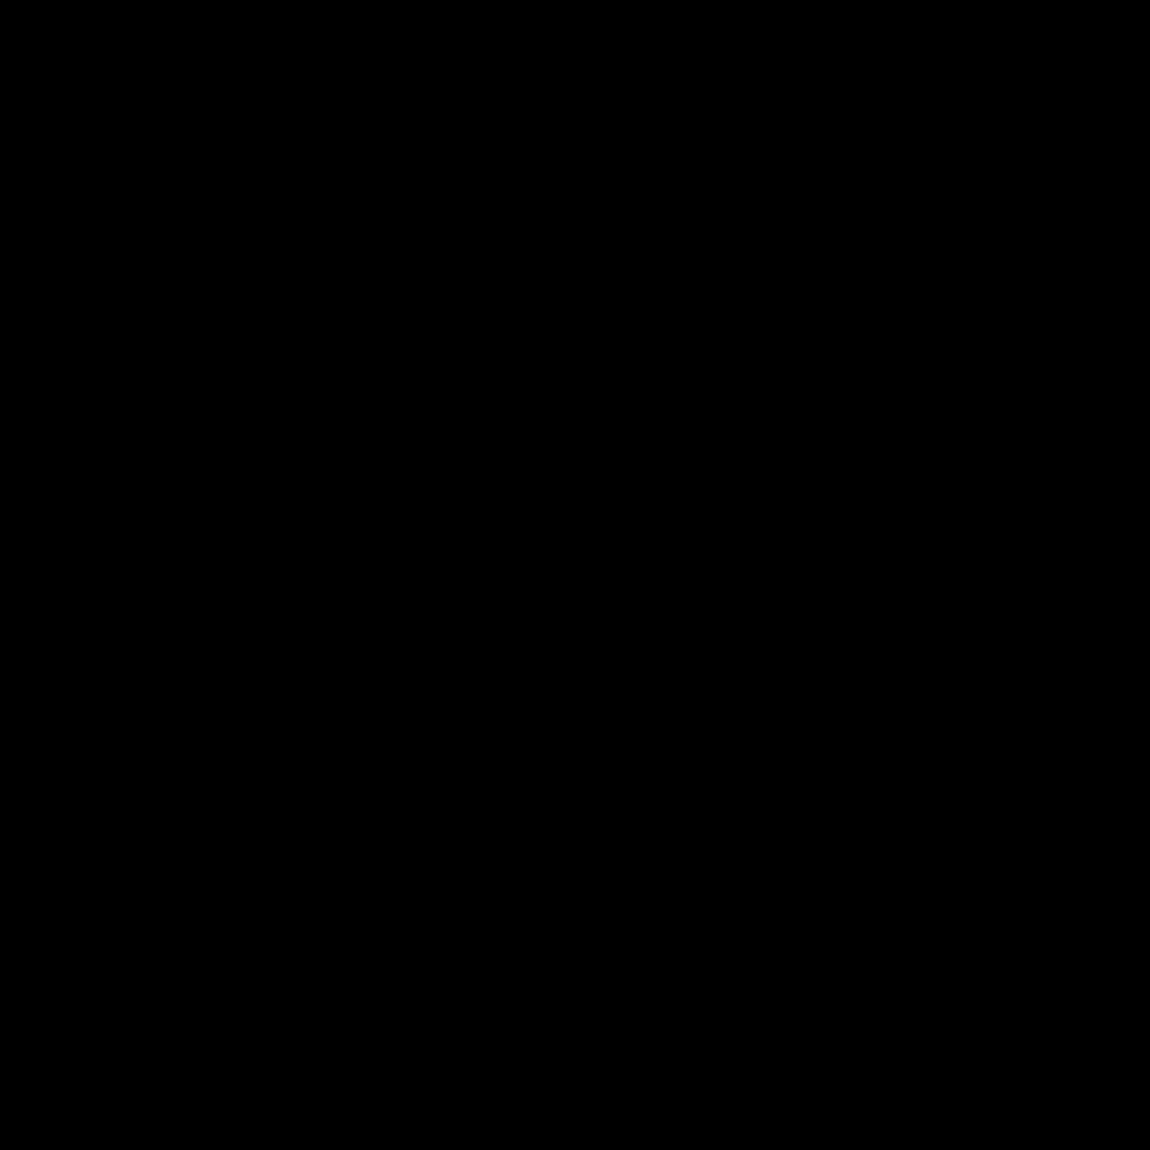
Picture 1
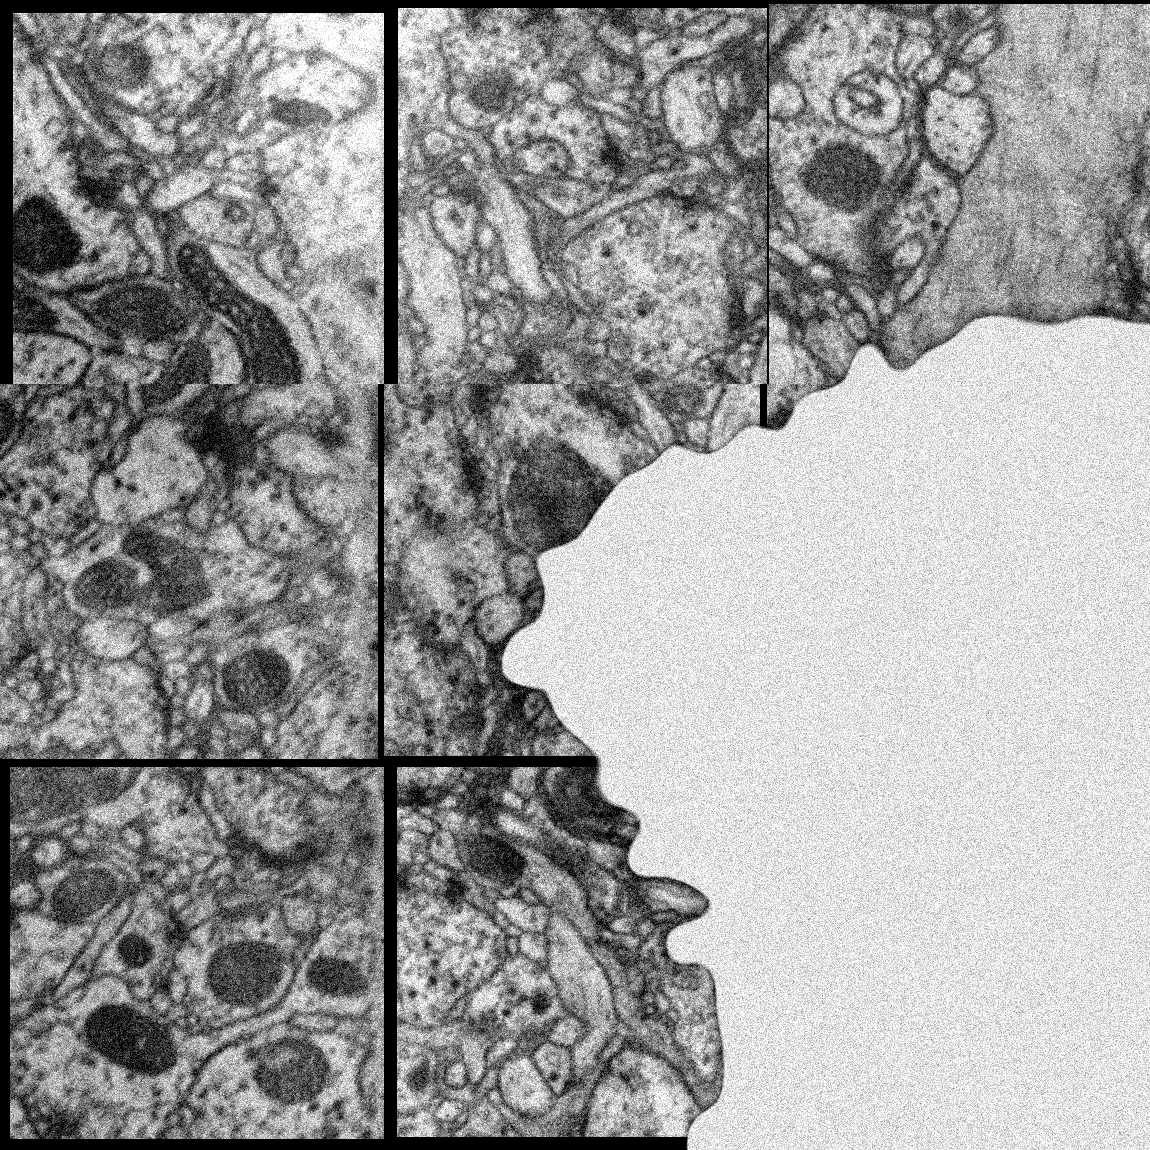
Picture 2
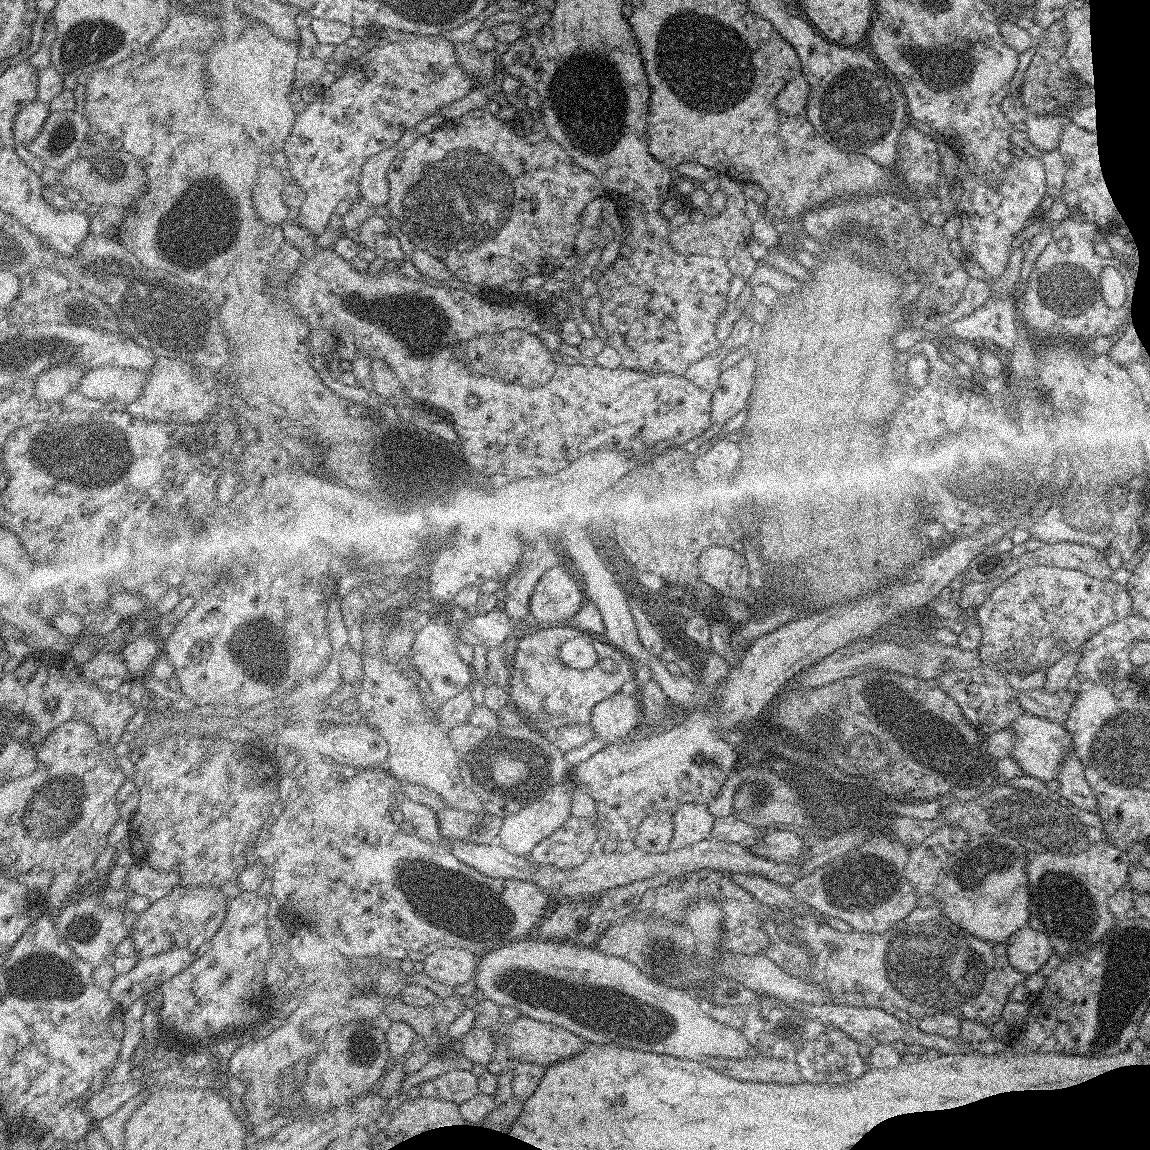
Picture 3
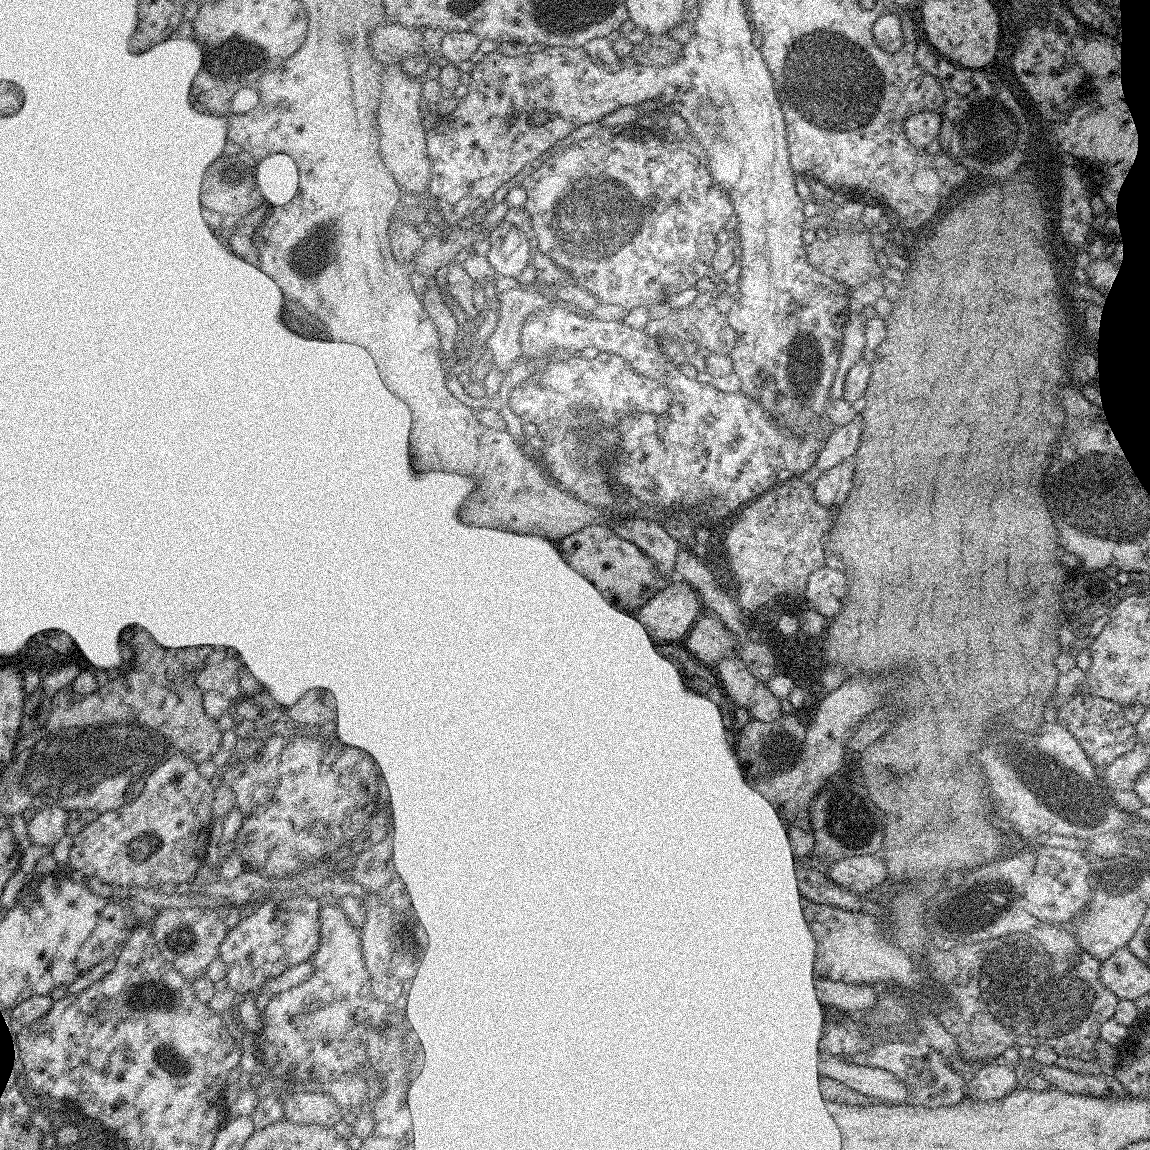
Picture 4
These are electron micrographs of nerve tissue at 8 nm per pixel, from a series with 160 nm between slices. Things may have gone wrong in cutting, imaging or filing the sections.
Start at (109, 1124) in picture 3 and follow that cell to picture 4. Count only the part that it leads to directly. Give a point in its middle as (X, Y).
(229, 1140)

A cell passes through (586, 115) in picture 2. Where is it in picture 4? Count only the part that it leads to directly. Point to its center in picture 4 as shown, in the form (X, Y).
(790, 323)

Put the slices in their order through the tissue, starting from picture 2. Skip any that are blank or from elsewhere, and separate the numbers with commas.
2, 4, 3

